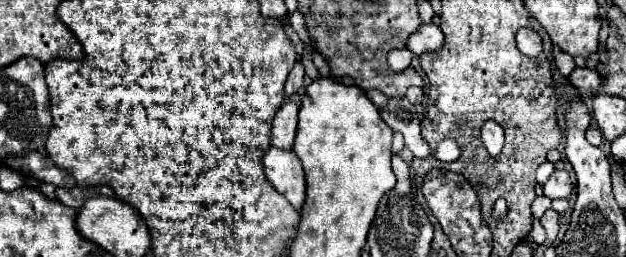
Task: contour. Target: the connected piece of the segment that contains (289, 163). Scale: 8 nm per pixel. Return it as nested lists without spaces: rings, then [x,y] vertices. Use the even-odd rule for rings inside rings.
[[[271,146],[263,156],[263,170],[273,188],[301,210],[305,202],[305,176],[297,154],[293,150],[277,150]]]

